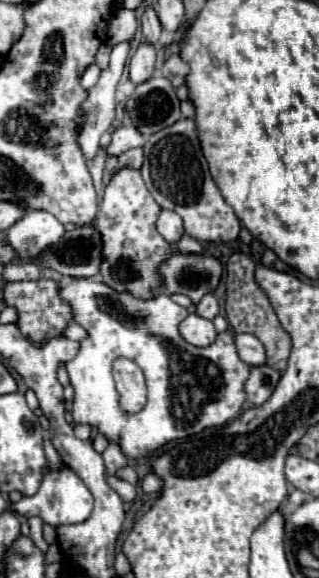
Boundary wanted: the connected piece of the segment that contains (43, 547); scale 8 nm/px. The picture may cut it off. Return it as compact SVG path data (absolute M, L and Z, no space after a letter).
M42 523L30 525L30 539L36 543L36 547L38 547L42 553L48 551L48 543L46 543L44 537L42 537Z

